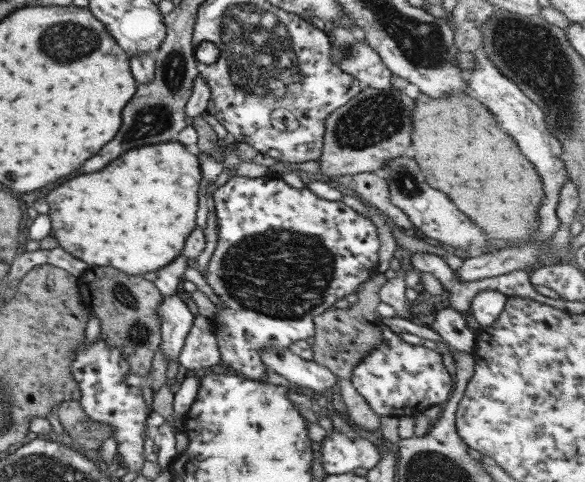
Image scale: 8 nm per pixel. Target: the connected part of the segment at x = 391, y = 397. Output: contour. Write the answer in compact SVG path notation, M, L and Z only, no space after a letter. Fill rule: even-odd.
M381 325L382 340L352 370L354 389L380 416L414 417L434 405L444 405L451 396L453 380L439 351L405 342L400 335Z

